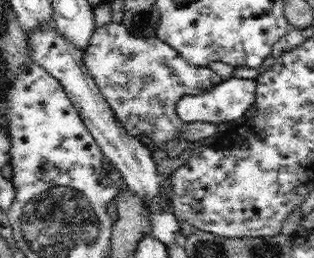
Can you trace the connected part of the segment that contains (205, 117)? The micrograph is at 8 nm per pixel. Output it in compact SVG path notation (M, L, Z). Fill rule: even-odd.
M231 77L229 80L215 85L207 93L199 95L187 95L176 103L176 112L184 123L197 123L197 121L208 121L216 123L223 129L234 127L234 120L245 116L249 107L254 104L256 99L256 81L253 79L240 79Z

